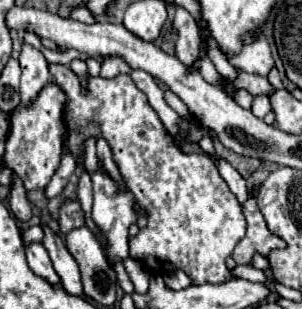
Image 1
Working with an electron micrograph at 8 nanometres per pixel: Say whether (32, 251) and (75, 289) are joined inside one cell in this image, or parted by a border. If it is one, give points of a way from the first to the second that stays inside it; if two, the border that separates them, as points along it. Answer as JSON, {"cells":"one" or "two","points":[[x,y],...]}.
{"cells":"two","points":[[42,241],[45,250],[49,253],[53,268],[55,268],[55,272],[59,274],[61,279],[60,287]]}

